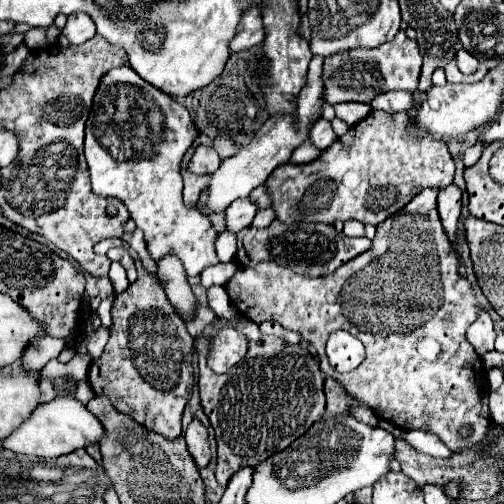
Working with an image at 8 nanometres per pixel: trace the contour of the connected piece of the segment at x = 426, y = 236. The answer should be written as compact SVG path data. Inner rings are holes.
M437 188L419 192L395 216L377 224L373 246L361 256L355 256L351 264L337 268L331 276L299 276L291 272L291 268L263 262L251 268L239 268L225 284L225 290L245 318L253 322L275 320L283 328L301 334L301 338L315 348L321 372L335 378L349 394L373 408L379 418L401 430L429 430L437 434L447 448L457 452L459 448L467 448L467 444L475 444L491 426L487 404L489 386L481 356L467 340L467 328L479 316L477 296L469 280L459 274L459 256L437 214L437 192ZM335 330L347 330L359 338L367 352L365 360L345 374L335 372L325 356L325 342ZM461 428L471 428L471 434L463 438L459 434Z

